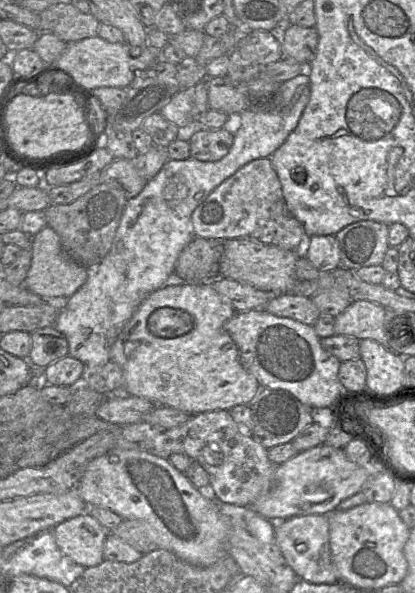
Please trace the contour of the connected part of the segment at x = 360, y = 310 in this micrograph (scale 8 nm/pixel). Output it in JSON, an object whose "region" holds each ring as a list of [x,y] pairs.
{"region":[[[354,301],[335,317],[335,335],[371,339],[389,349],[387,309],[370,301]]]}

